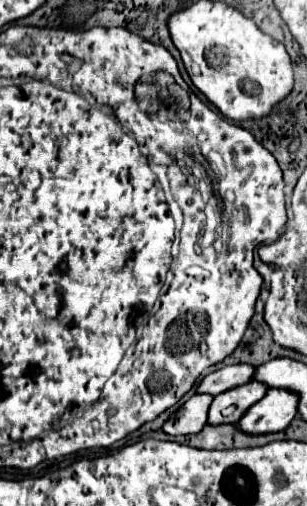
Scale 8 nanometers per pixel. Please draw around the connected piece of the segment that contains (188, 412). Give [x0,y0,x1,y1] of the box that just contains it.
[162,393,214,435]

